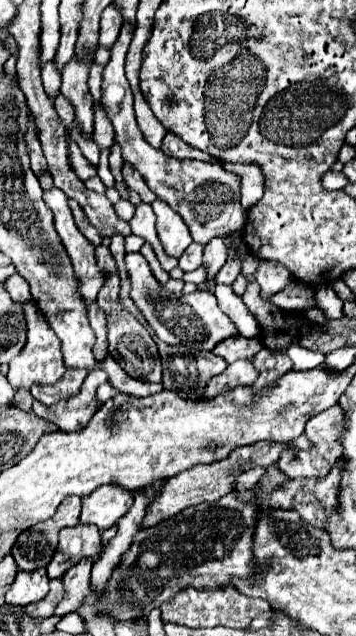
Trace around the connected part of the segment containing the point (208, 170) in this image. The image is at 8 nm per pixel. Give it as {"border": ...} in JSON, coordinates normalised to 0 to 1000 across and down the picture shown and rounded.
{"border":[[[346,36],[340,49],[312,77],[312,96],[295,102],[289,115],[289,143],[284,143],[284,162],[323,200],[323,222],[340,231],[346,250],[368,256],[407,281],[419,297],[463,316],[480,329],[492,329],[520,354],[531,357],[531,366],[542,379],[581,385],[604,373],[632,373],[649,366],[683,362],[694,347],[694,332],[671,319],[671,278],[632,269],[615,256],[570,256],[570,253],[503,253],[486,247],[469,247],[452,234],[430,234],[396,212],[379,175],[374,175],[374,146],[362,137],[362,127],[351,121],[351,86],[362,77],[362,68],[374,61],[374,39]]]}

